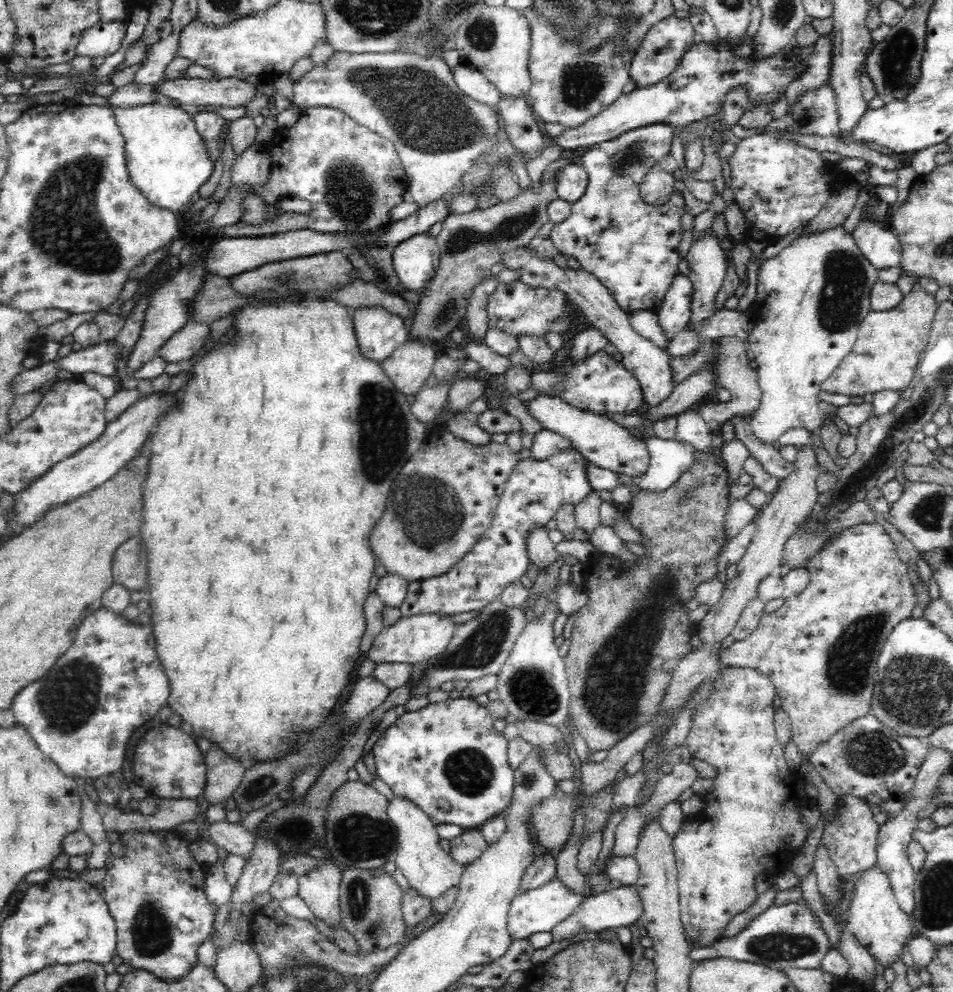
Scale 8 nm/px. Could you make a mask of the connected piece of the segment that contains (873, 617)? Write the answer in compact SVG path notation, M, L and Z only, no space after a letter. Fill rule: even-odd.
M876 521L874 523L857 524L852 528L845 529L843 535L838 540L835 540L830 546L814 555L809 565L806 565L806 568L810 573L808 586L802 592L789 596L779 610L766 614L754 632L751 632L750 637L742 641L736 641L729 649L722 650L721 660L726 667L752 668L754 671L759 671L772 680L778 698L782 700L781 710L788 715L791 722L792 741L802 754L802 758L806 757L809 762L818 751L818 748L828 743L834 734L840 732L842 728L846 728L850 722L854 722L857 718L866 716L871 712L872 692L874 692L877 681L876 664L878 656L894 626L900 620L906 620L906 618L912 616L912 609L917 599L908 577L906 564L896 554L894 543L886 531L884 531L884 527Z

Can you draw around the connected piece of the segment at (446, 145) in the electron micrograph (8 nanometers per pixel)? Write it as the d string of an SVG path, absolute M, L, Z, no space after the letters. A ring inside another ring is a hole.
M397 50L360 54L335 52L326 62L326 70L314 66L293 86L293 100L295 106L301 110L312 107L341 110L358 124L394 144L406 172L410 200L414 205L418 205L418 209L424 209L433 201L446 196L462 178L462 172L468 171L470 164L474 164L474 160L482 156L482 151L490 150L499 144L496 137L498 126L495 112L460 92L442 56L414 56L402 54Z

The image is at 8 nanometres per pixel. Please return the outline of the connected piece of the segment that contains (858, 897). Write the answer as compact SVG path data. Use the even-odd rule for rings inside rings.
M877 864L864 871L862 876L854 882L854 885L855 892L852 894L850 900L850 919L846 924L847 928L849 929L850 934L859 940L860 946L863 946L868 951L868 954L875 962L879 962L884 967L892 967L892 964L894 964L896 960L901 960L900 956L902 950L904 950L904 945L907 944L906 942L911 938L910 934L916 932L915 927L912 926L911 915L908 915L908 913L902 910L902 907L898 904L892 888L890 887L888 877L881 868L877 867Z

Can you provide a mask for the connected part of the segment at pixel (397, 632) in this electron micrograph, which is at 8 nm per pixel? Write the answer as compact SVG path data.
M432 612L415 616L403 617L395 626L384 628L378 639L367 652L366 658L380 663L410 663L428 662L443 654L452 643L458 624L452 620L452 615Z

